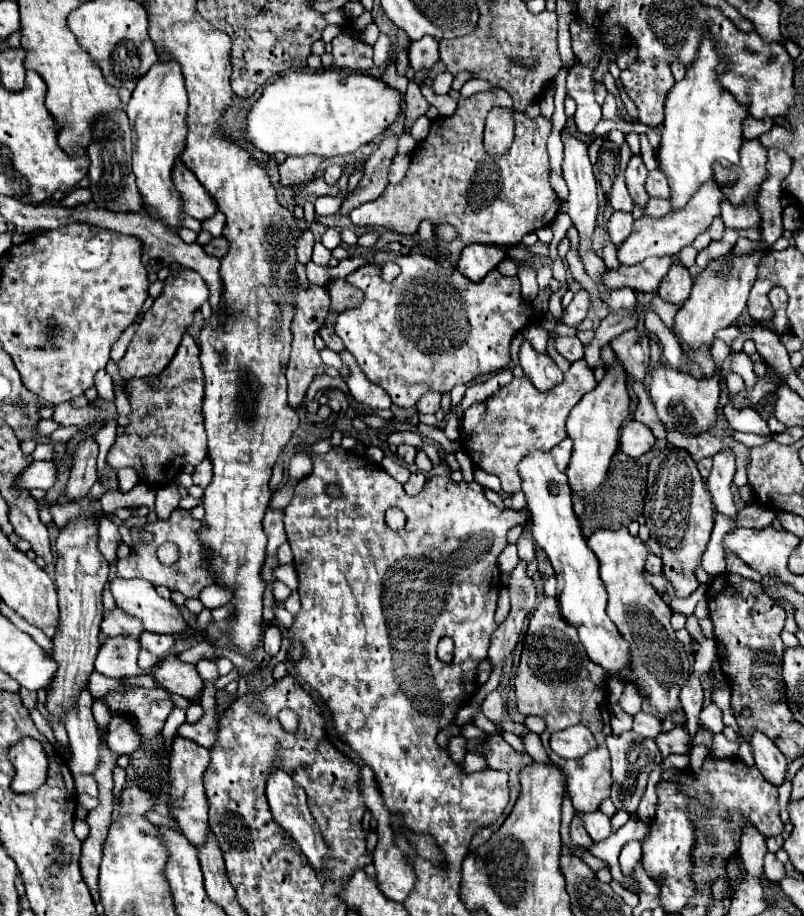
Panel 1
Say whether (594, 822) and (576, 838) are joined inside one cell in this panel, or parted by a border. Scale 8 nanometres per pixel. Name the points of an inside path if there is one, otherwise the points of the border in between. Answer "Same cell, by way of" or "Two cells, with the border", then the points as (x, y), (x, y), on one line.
Two cells, with the border (584, 812), (585, 829), (587, 830), (587, 833), (589, 833), (590, 838), (593, 839), (595, 843)

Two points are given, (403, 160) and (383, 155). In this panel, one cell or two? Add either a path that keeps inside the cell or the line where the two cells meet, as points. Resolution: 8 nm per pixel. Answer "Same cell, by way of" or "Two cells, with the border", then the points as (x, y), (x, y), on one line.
Two cells, with the border (390, 184), (389, 169), (393, 164), (393, 159), (398, 155), (399, 151)

